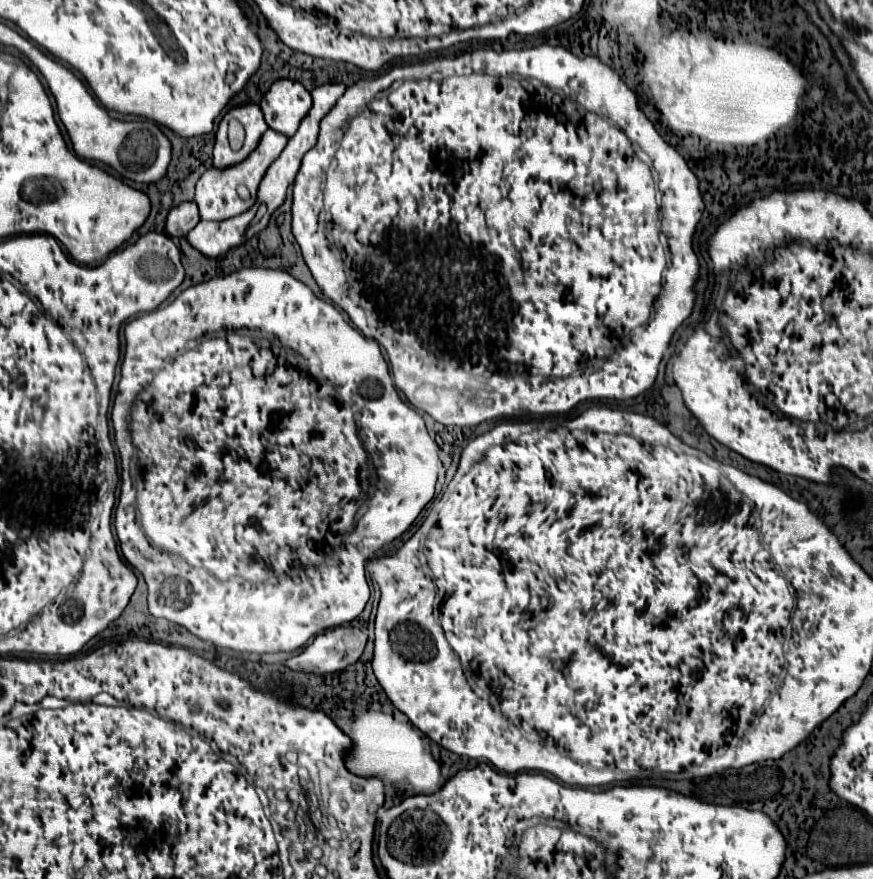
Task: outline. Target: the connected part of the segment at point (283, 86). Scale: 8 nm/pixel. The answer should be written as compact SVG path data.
M278 80L266 92L262 104L266 124L274 130L292 138L312 108L310 92L294 80Z

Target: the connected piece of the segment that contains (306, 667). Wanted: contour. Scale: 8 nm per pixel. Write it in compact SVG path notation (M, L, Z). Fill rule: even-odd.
M338 626L326 630L324 634L318 634L308 648L288 658L284 666L290 670L330 674L356 664L364 652L364 646L366 634L360 628Z

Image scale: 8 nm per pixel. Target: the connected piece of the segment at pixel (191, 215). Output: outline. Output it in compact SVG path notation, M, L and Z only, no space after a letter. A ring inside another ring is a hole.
M184 202L170 210L170 214L166 218L166 232L170 236L184 238L198 222L200 222L200 218L198 218L198 210L196 210L194 202Z

